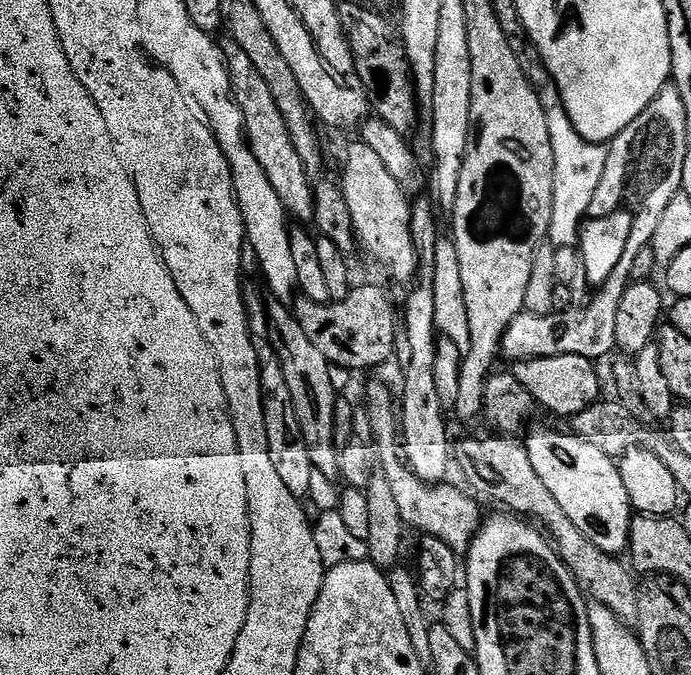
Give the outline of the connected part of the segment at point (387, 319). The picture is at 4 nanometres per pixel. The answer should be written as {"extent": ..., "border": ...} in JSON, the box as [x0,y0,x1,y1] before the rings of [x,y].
{"extent":[292,284,398,372],"border":[[[366,284],[353,287],[342,302],[317,303],[303,295],[297,295],[292,304],[298,324],[306,338],[320,351],[333,367],[358,372],[366,368],[390,362],[394,354],[395,330],[398,316],[385,290]]]}

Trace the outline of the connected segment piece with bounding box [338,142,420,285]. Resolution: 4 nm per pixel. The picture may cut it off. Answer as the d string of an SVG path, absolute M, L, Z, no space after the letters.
M363 142L350 144L342 168L344 177L339 178L338 184L343 189L346 204L349 206L359 247L364 247L398 283L411 285L416 279L416 269L420 263L410 230L412 207L410 199L404 193L405 185L390 175L390 170L386 170L386 165L380 161L378 154L374 154L374 150L370 150L370 146Z

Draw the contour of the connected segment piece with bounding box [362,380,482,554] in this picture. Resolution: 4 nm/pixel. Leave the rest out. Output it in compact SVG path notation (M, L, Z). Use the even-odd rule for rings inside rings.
M372 380L364 388L363 407L367 409L370 426L373 427L376 449L379 452L379 467L390 481L390 491L394 494L394 503L402 513L405 525L409 529L417 528L424 536L441 539L457 554L467 553L472 540L482 527L480 508L460 488L449 482L428 484L418 478L407 463L398 455L398 400L380 380ZM397 456L397 457L396 457Z

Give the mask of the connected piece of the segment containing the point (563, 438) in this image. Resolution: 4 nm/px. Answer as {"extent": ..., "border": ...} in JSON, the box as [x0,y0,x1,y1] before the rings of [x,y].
{"extent":[526,428,634,554],"border":[[[536,428],[526,439],[530,462],[538,478],[550,489],[558,506],[566,510],[566,518],[598,546],[598,550],[620,554],[629,547],[634,509],[622,483],[619,463],[598,447],[571,431]]]}

